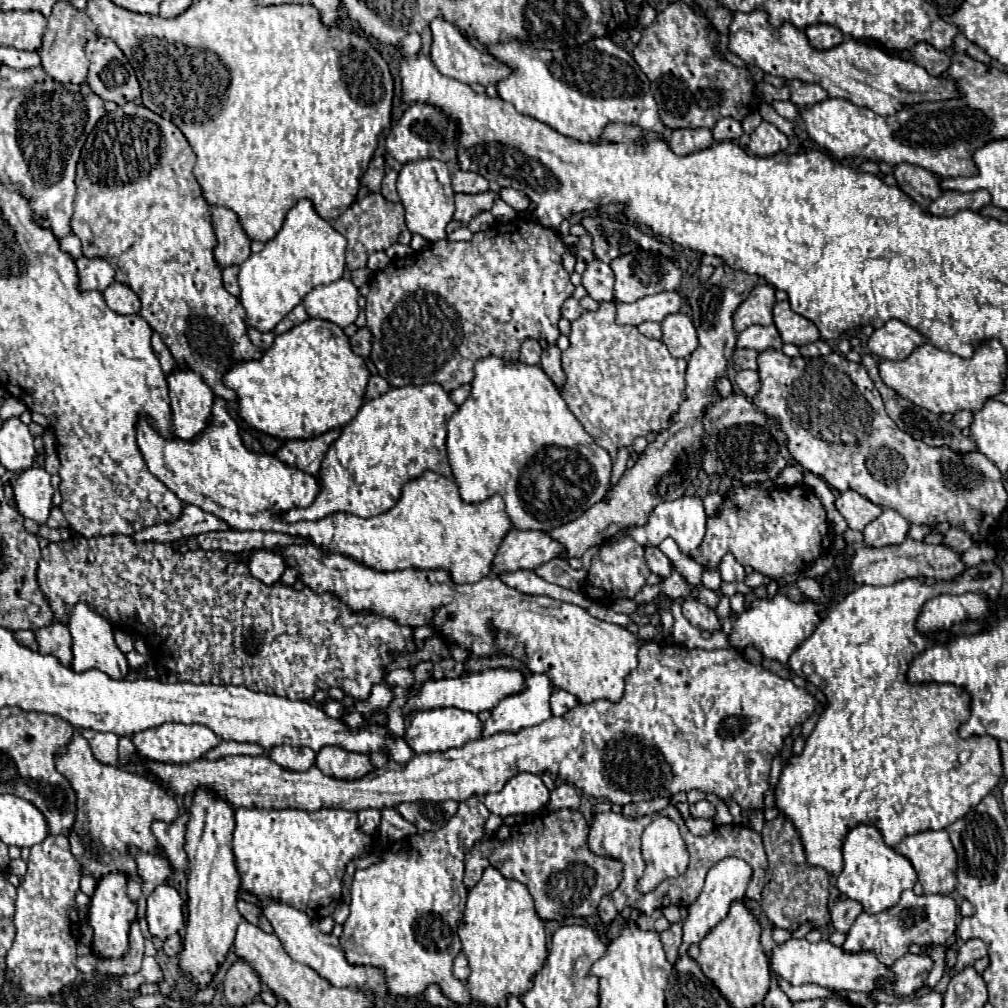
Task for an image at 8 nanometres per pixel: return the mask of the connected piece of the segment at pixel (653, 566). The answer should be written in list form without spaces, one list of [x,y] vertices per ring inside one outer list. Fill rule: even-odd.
[[[645,547],[645,561],[653,573],[659,573],[663,579],[669,577],[671,573],[669,559],[657,547]]]

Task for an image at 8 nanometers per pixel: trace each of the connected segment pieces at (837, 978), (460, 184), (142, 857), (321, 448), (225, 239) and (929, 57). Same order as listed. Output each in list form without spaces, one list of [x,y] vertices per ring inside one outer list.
[[[787,939],[785,943],[775,945],[769,955],[769,967],[773,975],[785,979],[791,985],[815,983],[827,989],[845,989],[845,991],[873,991],[873,981],[877,977],[889,977],[891,971],[875,959],[873,953],[843,953],[841,947],[831,945],[829,941],[809,943],[807,939]]]
[[[457,169],[451,175],[451,183],[455,193],[483,193],[489,189],[489,181],[485,177],[479,177],[477,173],[467,173],[461,169]]]
[[[133,849],[133,855],[137,859],[137,869],[143,879],[143,895],[137,903],[137,919],[142,919],[145,918],[147,893],[151,893],[151,889],[155,889],[155,885],[167,883],[169,875],[171,875],[171,865],[169,865],[167,857],[161,857],[161,855],[141,853],[137,849]]]
[[[331,429],[319,437],[313,439],[293,439],[287,441],[275,457],[279,457],[283,463],[293,465],[305,473],[311,473],[315,477],[321,477],[321,465],[329,451],[329,447],[339,439],[341,429]]]
[[[211,207],[211,223],[217,237],[213,255],[219,267],[241,265],[251,255],[251,239],[239,225],[237,215],[227,207]]]
[[[919,43],[913,49],[913,57],[915,63],[921,65],[927,73],[931,73],[933,77],[939,77],[941,73],[945,73],[951,65],[951,55],[949,51],[937,51],[935,47],[931,47],[929,43]]]

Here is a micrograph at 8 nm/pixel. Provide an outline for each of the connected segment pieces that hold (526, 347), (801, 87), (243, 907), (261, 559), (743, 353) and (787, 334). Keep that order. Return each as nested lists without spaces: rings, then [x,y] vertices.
[[[527,339],[521,345],[519,361],[525,363],[525,365],[539,365],[539,355],[541,355],[541,345],[535,339]]]
[[[799,79],[791,81],[791,101],[797,107],[803,105],[813,105],[815,101],[825,101],[827,99],[827,91],[817,85],[817,83],[803,83]]]
[[[239,901],[237,903],[237,909],[239,909],[239,913],[241,913],[241,917],[243,919],[247,919],[251,925],[255,925],[255,927],[259,927],[259,929],[263,929],[265,933],[273,933],[273,927],[269,925],[269,921],[263,917],[263,913],[261,913],[261,909],[257,907],[257,905],[253,905],[253,903],[247,903],[247,901]]]
[[[259,549],[259,551],[249,551],[249,569],[251,575],[257,577],[259,581],[263,581],[265,585],[273,585],[283,575],[285,565],[283,557],[277,551]]]
[[[735,349],[733,353],[733,363],[735,363],[735,371],[739,369],[757,369],[757,357],[759,353],[755,353],[753,349]]]
[[[779,301],[773,307],[773,323],[783,339],[783,343],[793,343],[797,347],[815,343],[819,339],[819,329],[807,321],[805,317],[799,317],[789,309],[789,301]]]

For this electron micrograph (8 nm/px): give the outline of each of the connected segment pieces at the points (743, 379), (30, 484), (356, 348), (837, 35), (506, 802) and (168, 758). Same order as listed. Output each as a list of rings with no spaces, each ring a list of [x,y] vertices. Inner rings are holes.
[[[739,371],[735,377],[735,383],[739,385],[739,389],[747,395],[747,397],[755,397],[759,393],[761,381],[759,381],[759,373],[757,371]]]
[[[43,467],[27,469],[27,473],[21,473],[15,483],[19,513],[37,525],[45,525],[53,509],[53,493],[55,487],[51,485],[51,475]]]
[[[367,327],[357,329],[357,333],[351,337],[351,349],[355,355],[369,359],[369,351],[371,351],[371,333]]]
[[[811,25],[805,29],[805,35],[807,35],[811,47],[819,49],[819,51],[833,49],[843,41],[843,33],[831,25]]]
[[[519,773],[505,783],[499,793],[485,795],[485,807],[499,815],[527,815],[545,807],[549,801],[549,789],[539,775]]]
[[[175,723],[175,725],[161,725],[159,729],[147,729],[143,733],[135,733],[135,737],[131,737],[131,741],[137,747],[139,755],[143,755],[145,759],[161,761],[161,763],[189,763],[189,761],[203,757],[213,747],[217,747],[221,739],[205,725]]]

